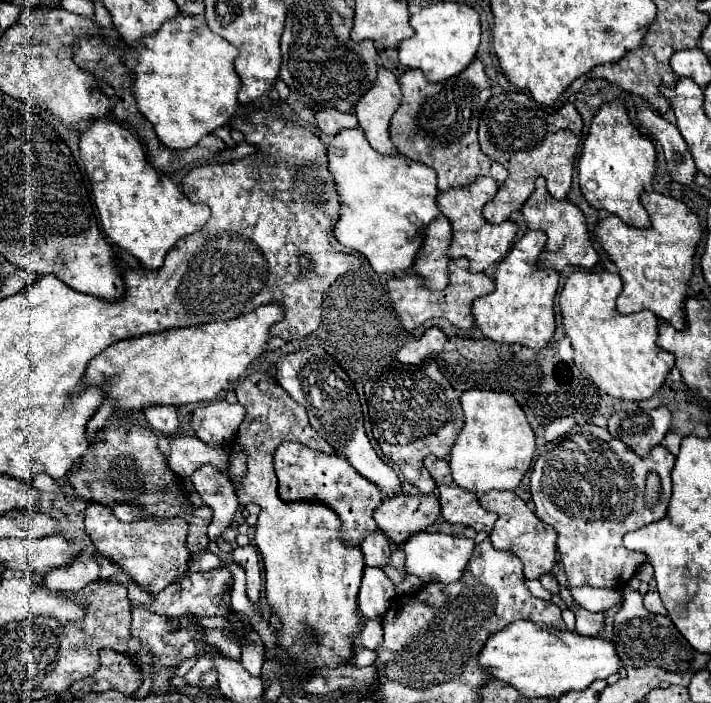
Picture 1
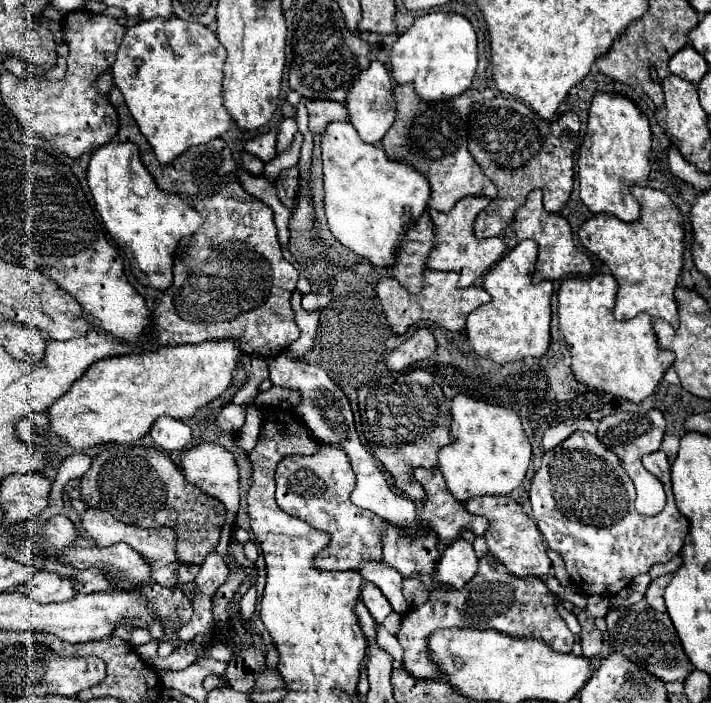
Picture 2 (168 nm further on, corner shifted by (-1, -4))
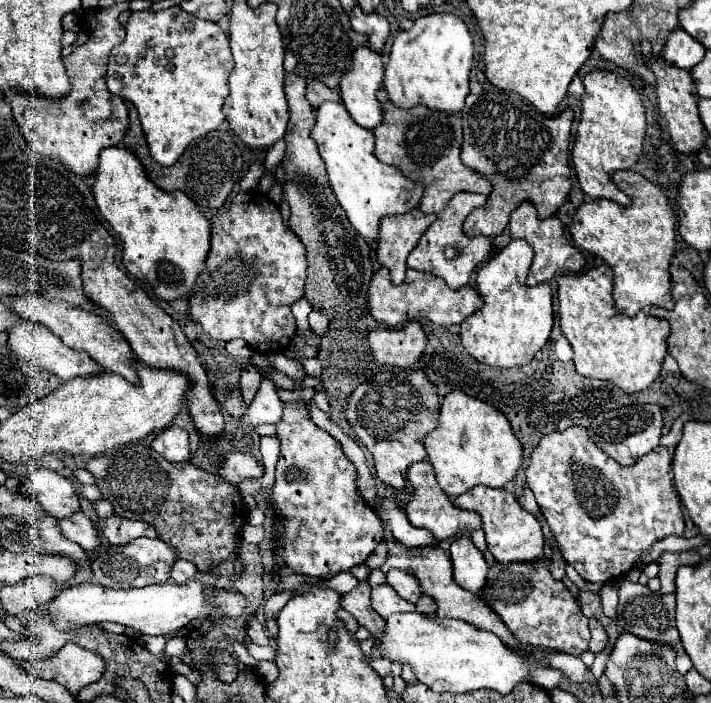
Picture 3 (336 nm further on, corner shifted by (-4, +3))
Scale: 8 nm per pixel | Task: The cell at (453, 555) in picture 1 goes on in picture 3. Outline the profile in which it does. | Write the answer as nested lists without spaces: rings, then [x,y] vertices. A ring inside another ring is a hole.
[[[458,537],[450,545],[450,559],[456,565],[456,583],[478,595],[484,589],[488,565],[484,555],[472,545],[468,537]]]

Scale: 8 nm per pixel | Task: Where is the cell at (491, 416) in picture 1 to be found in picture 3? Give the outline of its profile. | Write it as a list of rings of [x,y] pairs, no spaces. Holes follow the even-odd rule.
[[[452,391],[444,397],[438,427],[424,437],[424,449],[440,489],[448,497],[458,497],[476,485],[502,487],[522,465],[522,445],[514,437],[504,413],[462,391]]]

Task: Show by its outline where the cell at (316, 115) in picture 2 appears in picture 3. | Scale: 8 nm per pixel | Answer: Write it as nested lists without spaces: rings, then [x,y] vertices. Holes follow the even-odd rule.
[[[312,79],[312,81],[308,81],[306,99],[310,101],[312,107],[318,107],[318,105],[322,105],[324,101],[340,101],[340,95],[338,95],[336,89],[330,89],[330,87],[326,87],[324,83]]]

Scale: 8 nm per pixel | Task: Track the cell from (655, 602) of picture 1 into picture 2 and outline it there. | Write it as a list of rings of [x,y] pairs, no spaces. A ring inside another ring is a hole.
[[[667,574],[667,576],[661,576],[661,578],[653,580],[653,582],[649,584],[647,592],[645,592],[645,600],[647,600],[647,604],[649,604],[653,610],[657,610],[657,612],[665,612],[663,588],[669,584],[669,580],[671,580],[671,574]]]

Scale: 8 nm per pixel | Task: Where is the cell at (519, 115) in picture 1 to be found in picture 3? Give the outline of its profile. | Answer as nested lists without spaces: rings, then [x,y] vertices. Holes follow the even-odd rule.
[[[484,91],[480,95],[468,95],[466,107],[462,111],[462,127],[464,127],[464,143],[460,159],[464,165],[468,165],[472,171],[480,173],[492,183],[492,193],[488,195],[488,201],[484,207],[474,209],[470,217],[464,221],[464,233],[468,237],[496,237],[500,235],[506,225],[510,213],[524,201],[530,201],[540,219],[552,217],[554,211],[564,203],[568,191],[570,191],[570,133],[572,133],[572,121],[574,111],[566,109],[556,117],[546,117],[536,111],[530,103],[524,103],[520,95],[508,93],[508,91]]]

